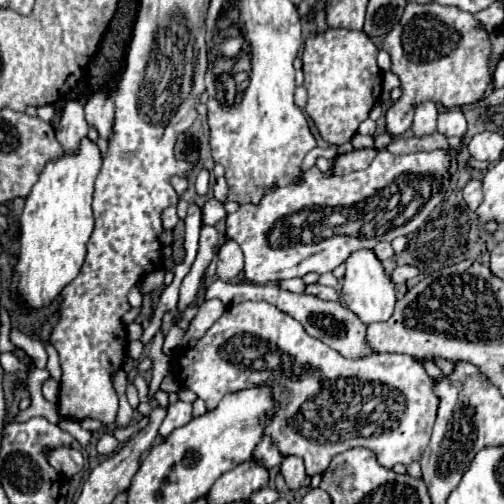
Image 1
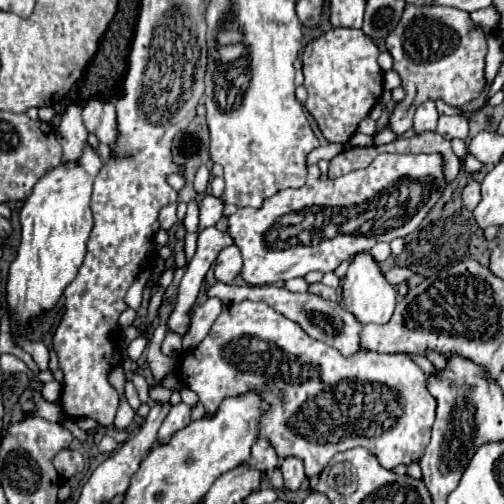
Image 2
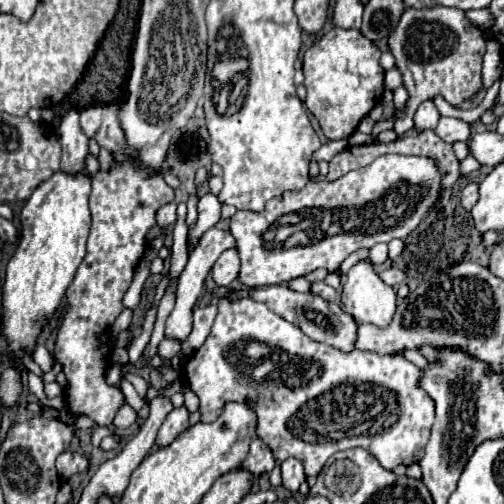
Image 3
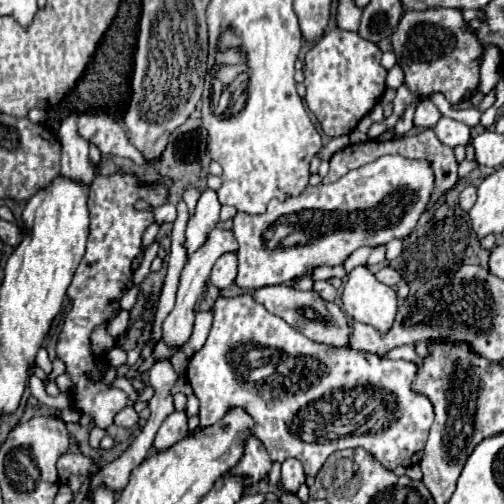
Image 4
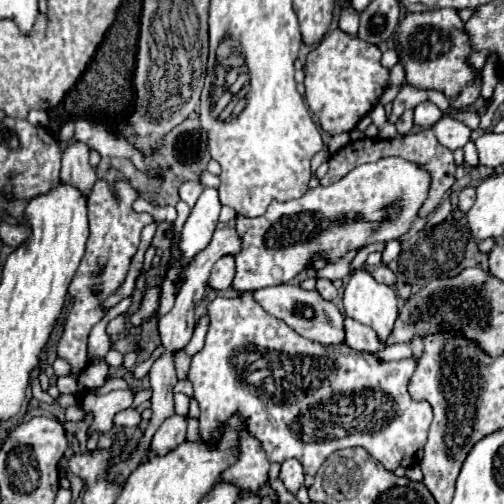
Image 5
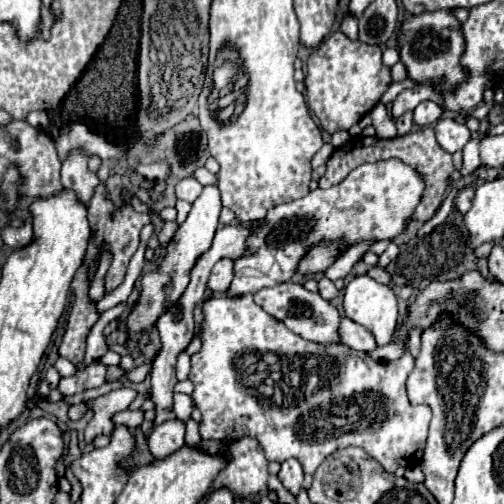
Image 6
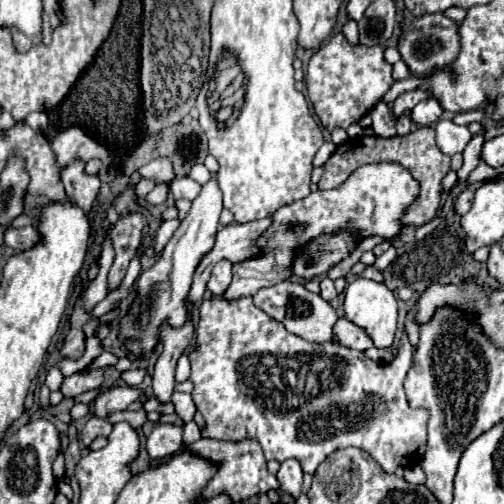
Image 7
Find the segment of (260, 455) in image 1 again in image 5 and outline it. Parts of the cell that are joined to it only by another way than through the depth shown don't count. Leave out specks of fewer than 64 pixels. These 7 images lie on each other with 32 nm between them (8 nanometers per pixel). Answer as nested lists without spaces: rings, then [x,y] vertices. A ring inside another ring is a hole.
[[[244,436],[240,446],[240,456],[236,464],[232,464],[228,470],[222,472],[222,480],[234,482],[244,492],[258,492],[258,488],[268,482],[268,470],[270,460],[260,444],[260,440],[252,436]]]

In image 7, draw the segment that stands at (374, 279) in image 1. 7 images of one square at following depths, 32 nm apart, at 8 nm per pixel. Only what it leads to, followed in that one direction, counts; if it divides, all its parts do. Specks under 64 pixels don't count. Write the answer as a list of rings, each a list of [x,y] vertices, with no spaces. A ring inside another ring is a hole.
[[[356,278],[348,284],[346,288],[346,296],[344,296],[344,310],[346,310],[346,318],[352,320],[354,324],[362,326],[370,338],[374,340],[376,348],[386,348],[394,344],[396,338],[396,320],[398,320],[398,308],[396,308],[396,296],[394,292],[384,286],[378,284],[374,280],[368,278]]]

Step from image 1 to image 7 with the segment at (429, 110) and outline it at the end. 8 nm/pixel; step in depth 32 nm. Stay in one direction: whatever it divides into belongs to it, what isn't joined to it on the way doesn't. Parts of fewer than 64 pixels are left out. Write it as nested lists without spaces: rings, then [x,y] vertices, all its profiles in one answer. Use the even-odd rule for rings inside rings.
[[[434,98],[416,104],[416,108],[412,110],[412,120],[418,126],[432,126],[434,122],[440,120],[440,116],[442,116],[442,108]]]

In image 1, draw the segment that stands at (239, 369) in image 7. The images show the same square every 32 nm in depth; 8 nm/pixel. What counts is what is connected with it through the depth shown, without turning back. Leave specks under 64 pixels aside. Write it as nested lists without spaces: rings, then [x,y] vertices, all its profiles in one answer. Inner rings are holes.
[[[242,302],[226,308],[224,316],[212,324],[196,346],[182,352],[180,370],[174,370],[174,376],[184,388],[202,398],[208,410],[212,410],[228,392],[260,384],[272,386],[278,408],[264,432],[278,442],[284,456],[294,454],[304,458],[310,476],[322,474],[336,454],[354,446],[372,450],[384,468],[392,468],[398,462],[408,466],[410,462],[420,460],[428,446],[436,408],[440,404],[440,398],[434,392],[434,380],[417,359],[406,354],[377,352],[358,360],[344,358],[322,340],[308,336],[298,320],[268,302]]]

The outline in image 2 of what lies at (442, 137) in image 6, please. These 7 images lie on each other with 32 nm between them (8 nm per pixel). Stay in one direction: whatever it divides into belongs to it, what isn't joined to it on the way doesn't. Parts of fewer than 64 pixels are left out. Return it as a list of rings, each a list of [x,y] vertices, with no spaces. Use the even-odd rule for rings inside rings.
[[[454,114],[454,116],[440,116],[438,118],[438,128],[436,128],[438,134],[442,134],[446,140],[452,140],[452,138],[466,138],[468,136],[468,122],[464,116],[460,114]]]

